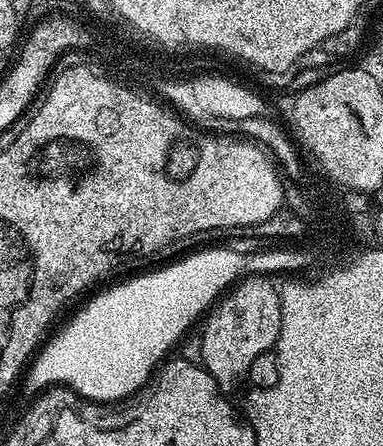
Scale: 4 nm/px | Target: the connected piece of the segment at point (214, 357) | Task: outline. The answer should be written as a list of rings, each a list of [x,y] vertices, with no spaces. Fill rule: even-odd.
[[[247,274],[242,277],[206,313],[201,330],[202,365],[217,382],[217,386],[230,390],[238,380],[247,375],[253,361],[261,354],[274,349],[281,334],[281,298],[274,279],[263,274]]]

